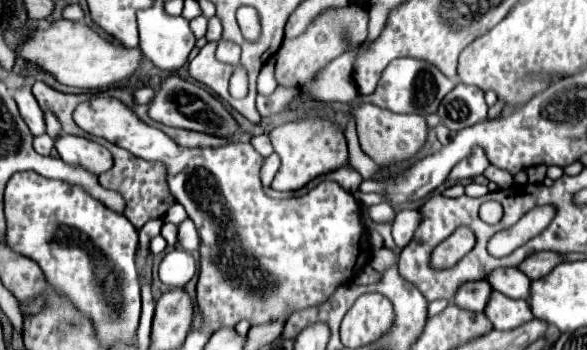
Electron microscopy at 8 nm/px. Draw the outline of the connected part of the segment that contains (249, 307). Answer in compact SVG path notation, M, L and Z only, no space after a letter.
M103 94L92 95L89 100L81 102L73 112L73 120L85 132L101 136L134 156L167 164L167 182L171 194L179 204L183 204L201 238L201 268L195 300L203 316L203 330L209 334L217 332L219 328L235 326L241 320L249 320L251 326L285 322L293 312L327 302L339 286L353 282L363 264L369 264L371 244L369 234L361 222L361 204L337 182L323 180L313 190L297 198L269 198L263 192L259 178L263 158L251 144L229 142L221 146L221 150L181 148L165 132L142 122L123 102Z

